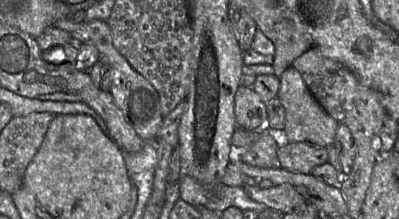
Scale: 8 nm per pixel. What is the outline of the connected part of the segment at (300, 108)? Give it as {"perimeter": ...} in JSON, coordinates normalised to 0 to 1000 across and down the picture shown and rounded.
{"perimeter":[[[724,306],[702,347],[694,447],[714,498],[714,575],[702,612],[707,648],[772,648],[799,671],[835,662],[850,562],[805,489],[737,306]]]}

